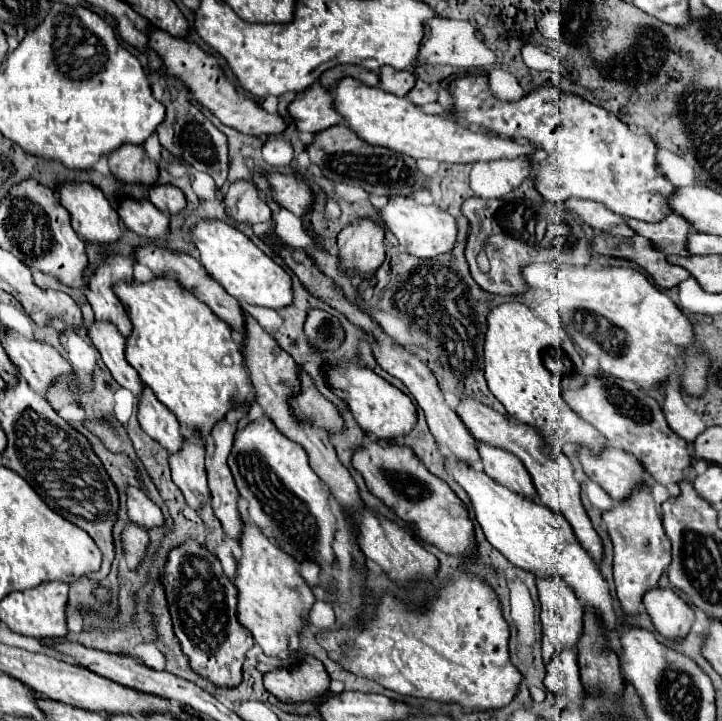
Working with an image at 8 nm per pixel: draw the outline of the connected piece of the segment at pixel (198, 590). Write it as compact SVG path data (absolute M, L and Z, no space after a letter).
M194 541L170 551L164 569L166 601L174 623L174 633L182 645L190 667L216 687L238 687L242 683L242 665L246 651L254 645L250 631L238 621L236 587L224 575L220 561Z

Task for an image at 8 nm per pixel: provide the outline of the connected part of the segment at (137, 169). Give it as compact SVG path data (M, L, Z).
M124 147L108 157L112 175L122 183L142 183L154 187L158 181L158 167L146 157L142 147Z

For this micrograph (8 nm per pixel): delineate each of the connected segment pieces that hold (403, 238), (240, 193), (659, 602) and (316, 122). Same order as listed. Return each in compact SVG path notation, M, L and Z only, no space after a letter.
M388 197L388 203L382 209L378 209L378 215L384 227L388 227L396 235L400 245L414 257L436 257L444 251L450 251L456 243L454 217L434 205L418 205L412 197Z
M234 181L224 193L226 215L232 221L242 221L250 225L260 225L270 221L270 207L260 199L254 183Z
M656 585L648 589L648 593L644 593L644 605L652 617L654 629L668 639L684 637L694 623L692 607L668 587Z
M314 83L306 91L300 93L288 105L290 117L296 121L298 131L322 131L324 127L332 127L332 123L340 123L342 119L334 113L332 95L320 85Z

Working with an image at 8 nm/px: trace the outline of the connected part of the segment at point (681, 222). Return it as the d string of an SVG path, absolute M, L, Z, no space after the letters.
M676 213L666 215L658 223L640 223L636 219L624 219L628 227L636 231L636 235L646 237L652 247L664 251L664 255L688 255L686 251L686 235L692 231L688 221Z

